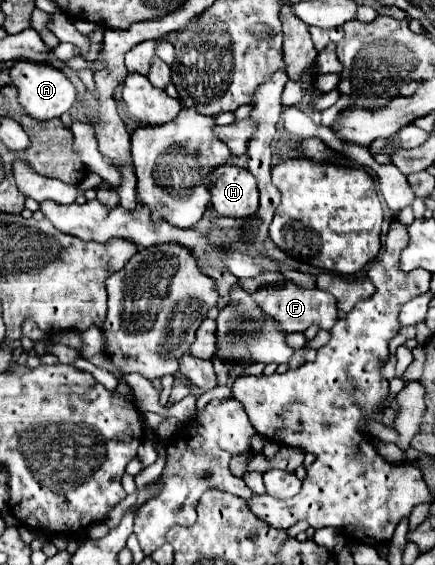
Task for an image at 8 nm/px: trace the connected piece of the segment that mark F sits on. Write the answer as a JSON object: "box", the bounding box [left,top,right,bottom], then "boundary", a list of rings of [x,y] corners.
{"box":[253,280,337,334],"boundary":[[[287,280],[281,288],[255,292],[253,298],[263,308],[265,314],[269,314],[271,318],[275,318],[281,324],[281,328],[287,334],[305,332],[311,324],[319,324],[323,330],[331,330],[331,326],[335,326],[335,322],[337,322],[337,304],[335,304],[333,294],[327,294],[317,288],[307,290],[307,288],[301,288],[301,286]]]}

